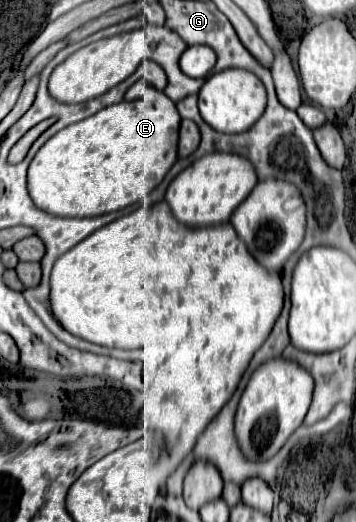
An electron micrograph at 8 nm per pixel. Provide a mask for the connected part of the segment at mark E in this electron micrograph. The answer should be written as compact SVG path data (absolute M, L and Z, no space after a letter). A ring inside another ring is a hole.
M153 90L151 96L111 104L97 114L69 124L67 128L53 134L41 150L35 154L29 166L29 194L37 208L65 218L83 218L83 216L101 216L107 212L121 210L145 198L169 172L177 160L177 138L179 138L181 116L175 108L175 102L165 96L165 92Z

